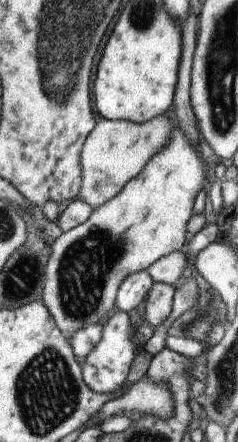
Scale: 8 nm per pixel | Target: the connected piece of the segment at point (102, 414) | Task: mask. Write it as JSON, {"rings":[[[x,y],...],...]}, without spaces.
{"rings":[[[145,375],[130,389],[115,400],[108,400],[97,412],[98,425],[104,418],[124,411],[136,411],[140,415],[152,414],[160,419],[167,418],[172,412],[173,401],[171,393],[165,384],[149,382]]]}

